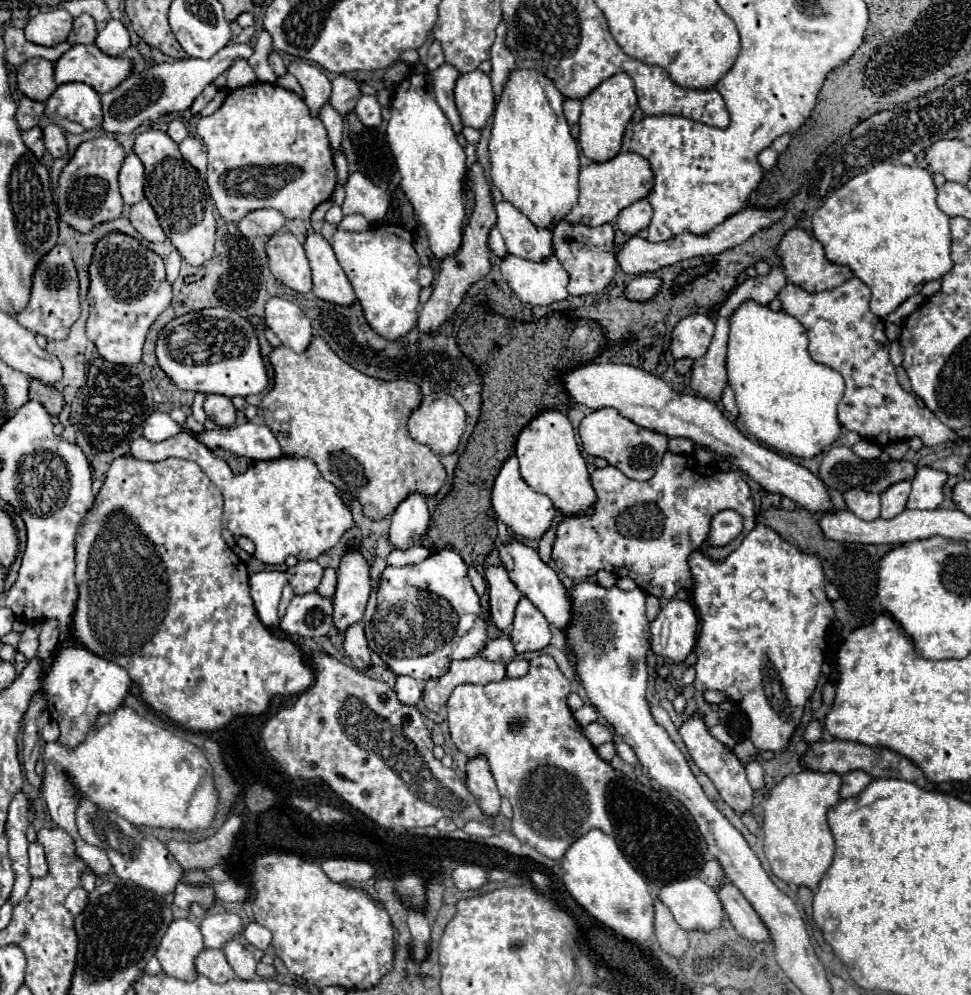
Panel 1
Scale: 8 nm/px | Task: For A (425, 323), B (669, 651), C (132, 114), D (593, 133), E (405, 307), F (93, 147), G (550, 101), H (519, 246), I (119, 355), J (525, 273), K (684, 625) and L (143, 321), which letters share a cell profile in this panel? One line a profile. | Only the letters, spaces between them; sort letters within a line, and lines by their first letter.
A
B K
C
D
E
F
G
H
I L
J

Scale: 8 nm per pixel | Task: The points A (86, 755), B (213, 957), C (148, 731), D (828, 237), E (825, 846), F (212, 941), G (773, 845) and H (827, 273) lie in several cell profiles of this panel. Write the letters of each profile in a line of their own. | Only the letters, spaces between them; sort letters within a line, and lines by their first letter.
A C
B
D
E G
F
H

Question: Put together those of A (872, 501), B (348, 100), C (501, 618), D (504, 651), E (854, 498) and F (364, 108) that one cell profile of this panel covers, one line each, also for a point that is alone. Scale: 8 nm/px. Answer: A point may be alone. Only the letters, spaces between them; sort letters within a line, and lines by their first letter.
A E
B
C
D
F

